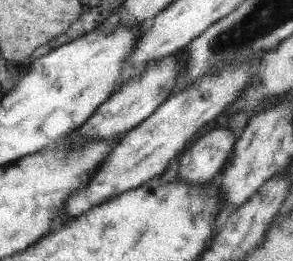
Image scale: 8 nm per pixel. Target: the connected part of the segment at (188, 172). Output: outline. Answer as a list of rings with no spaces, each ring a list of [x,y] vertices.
[[[219,128],[206,133],[181,158],[178,180],[186,180],[196,186],[217,180],[231,157],[235,142],[228,129]]]

